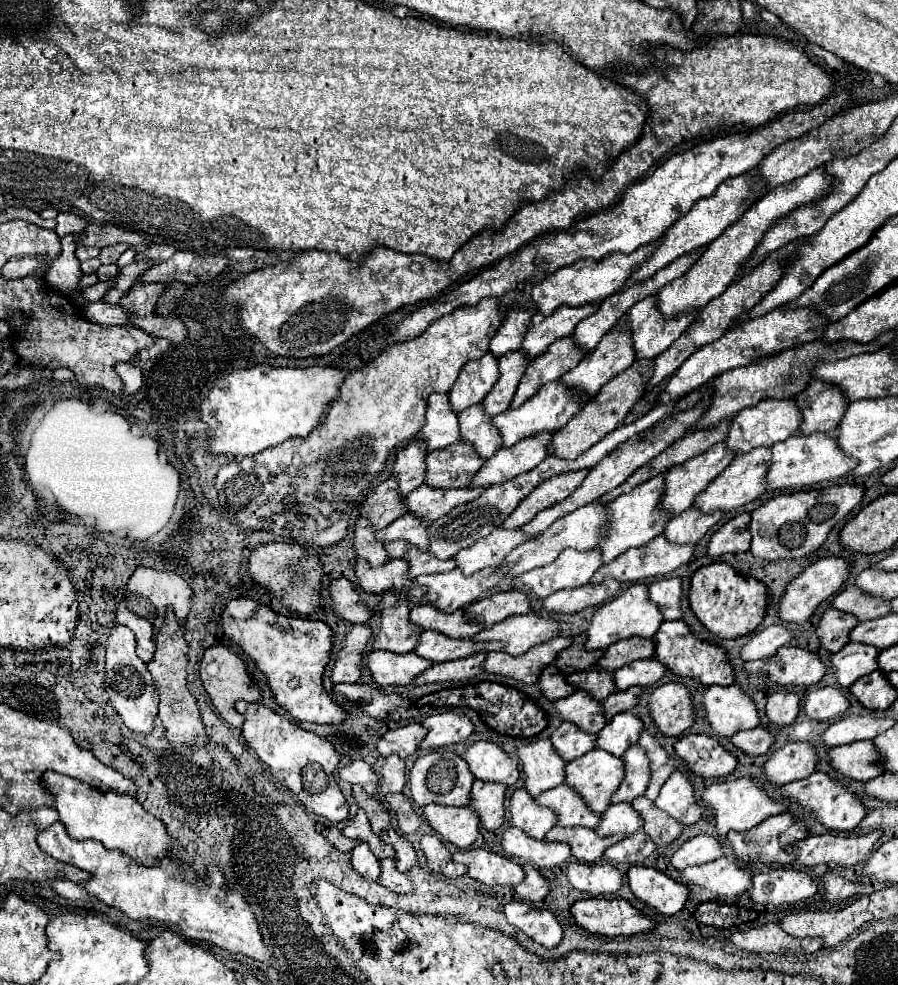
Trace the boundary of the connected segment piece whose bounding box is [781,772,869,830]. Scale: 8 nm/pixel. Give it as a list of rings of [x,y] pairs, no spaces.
[[[813,772],[811,776],[803,778],[803,780],[795,780],[785,784],[783,794],[791,800],[797,800],[801,806],[809,808],[813,812],[813,816],[825,824],[831,830],[855,830],[859,826],[859,822],[867,816],[867,806],[843,784],[839,784],[835,778],[831,778],[825,772]]]

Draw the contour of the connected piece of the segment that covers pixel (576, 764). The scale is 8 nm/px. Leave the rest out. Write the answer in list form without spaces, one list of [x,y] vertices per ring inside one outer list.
[[[595,748],[571,760],[565,772],[565,784],[573,786],[587,800],[585,804],[601,816],[611,806],[611,796],[625,776],[625,766],[621,758]]]

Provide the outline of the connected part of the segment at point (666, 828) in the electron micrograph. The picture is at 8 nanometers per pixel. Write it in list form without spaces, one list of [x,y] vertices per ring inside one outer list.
[[[639,796],[631,804],[643,816],[643,820],[645,820],[643,830],[651,836],[651,840],[657,846],[669,844],[669,842],[673,842],[673,840],[677,840],[681,836],[685,824],[677,822],[667,812],[663,812],[661,808],[657,808],[647,796]]]

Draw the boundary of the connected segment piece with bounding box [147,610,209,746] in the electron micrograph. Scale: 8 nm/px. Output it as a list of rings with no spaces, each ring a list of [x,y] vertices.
[[[169,610],[165,618],[165,626],[161,628],[161,634],[157,636],[157,650],[155,660],[147,664],[153,682],[159,690],[161,702],[159,702],[159,718],[165,726],[167,740],[173,744],[189,744],[189,746],[205,746],[209,742],[209,736],[205,732],[205,726],[199,716],[199,706],[195,696],[187,688],[187,642],[183,638],[183,630],[177,624],[175,612]]]

